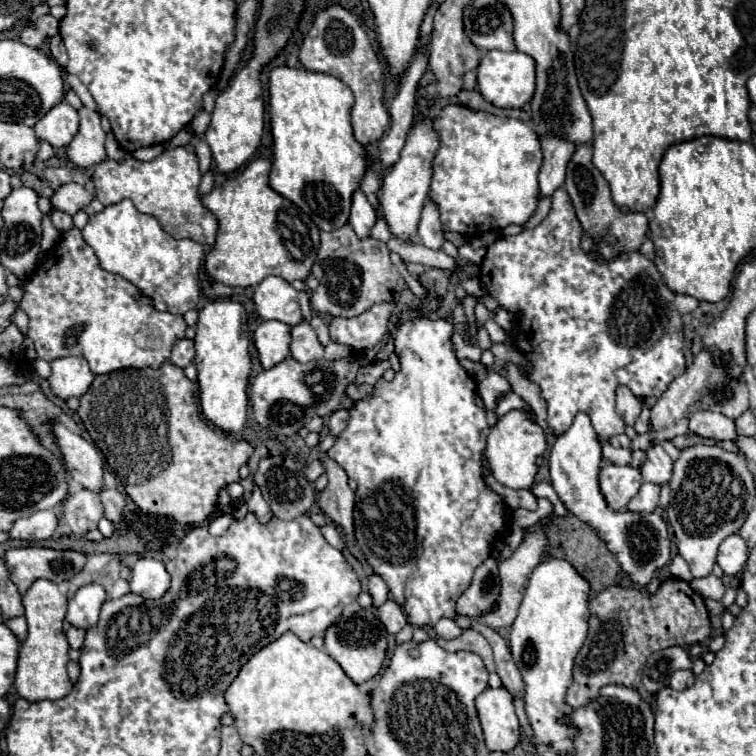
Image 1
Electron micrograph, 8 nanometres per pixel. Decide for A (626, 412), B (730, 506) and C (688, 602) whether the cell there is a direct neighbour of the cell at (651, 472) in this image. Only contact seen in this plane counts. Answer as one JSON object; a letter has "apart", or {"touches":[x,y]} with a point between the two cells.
{"A":"apart","B":{"touches":[671,473]},"C":"apart"}

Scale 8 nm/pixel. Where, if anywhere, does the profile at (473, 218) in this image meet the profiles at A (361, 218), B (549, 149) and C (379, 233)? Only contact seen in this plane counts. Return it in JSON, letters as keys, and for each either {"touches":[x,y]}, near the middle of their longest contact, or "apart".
{"A":"apart","B":{"touches":[540,169]},"C":"apart"}

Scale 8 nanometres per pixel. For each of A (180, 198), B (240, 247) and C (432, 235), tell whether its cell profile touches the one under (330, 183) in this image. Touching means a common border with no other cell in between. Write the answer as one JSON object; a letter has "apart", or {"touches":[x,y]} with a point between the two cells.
{"A":"apart","B":{"touches":[290,200]},"C":"apart"}

